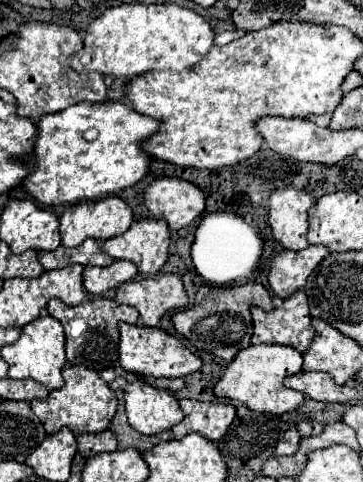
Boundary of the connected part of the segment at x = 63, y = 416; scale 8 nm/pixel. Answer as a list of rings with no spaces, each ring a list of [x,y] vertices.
[[[69,365],[63,369],[65,385],[49,393],[47,399],[31,401],[31,411],[39,417],[45,431],[51,435],[61,427],[71,429],[75,435],[79,433],[101,433],[109,427],[115,411],[117,411],[117,395],[115,391],[99,377],[97,371],[87,369],[83,365]]]

